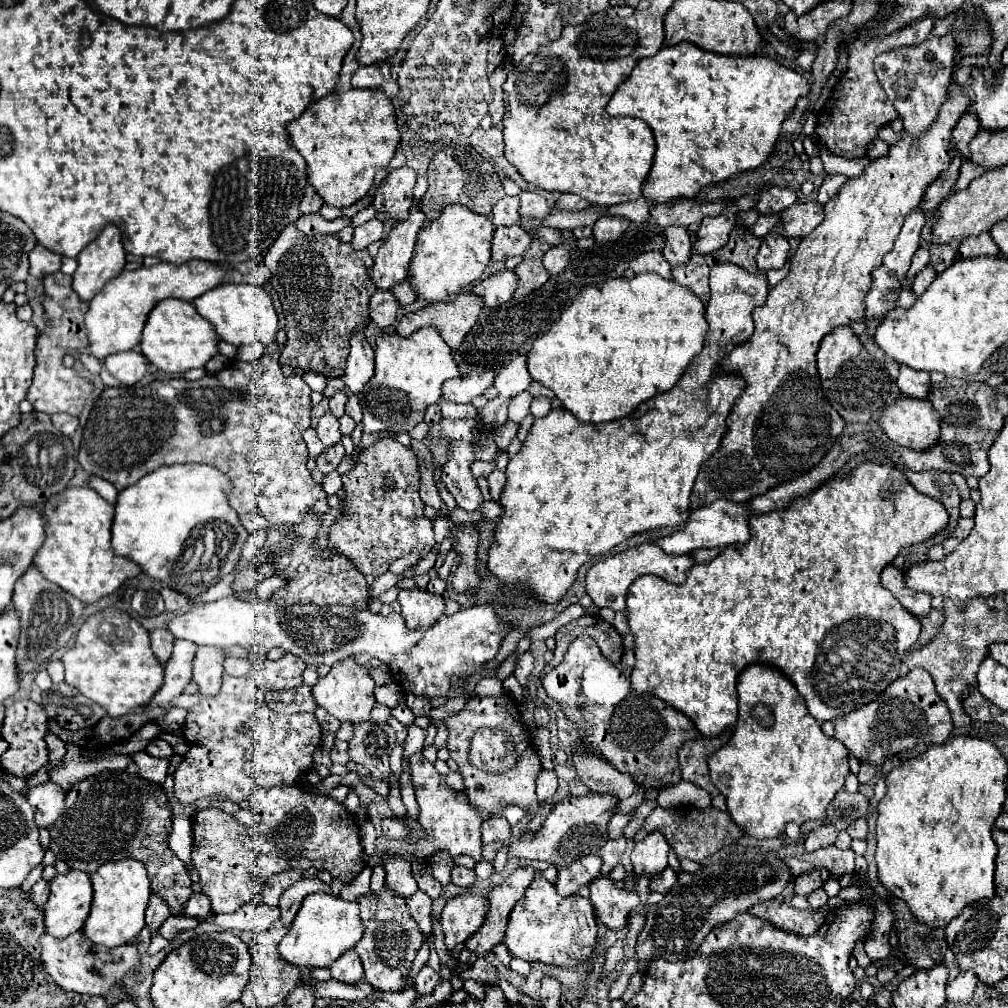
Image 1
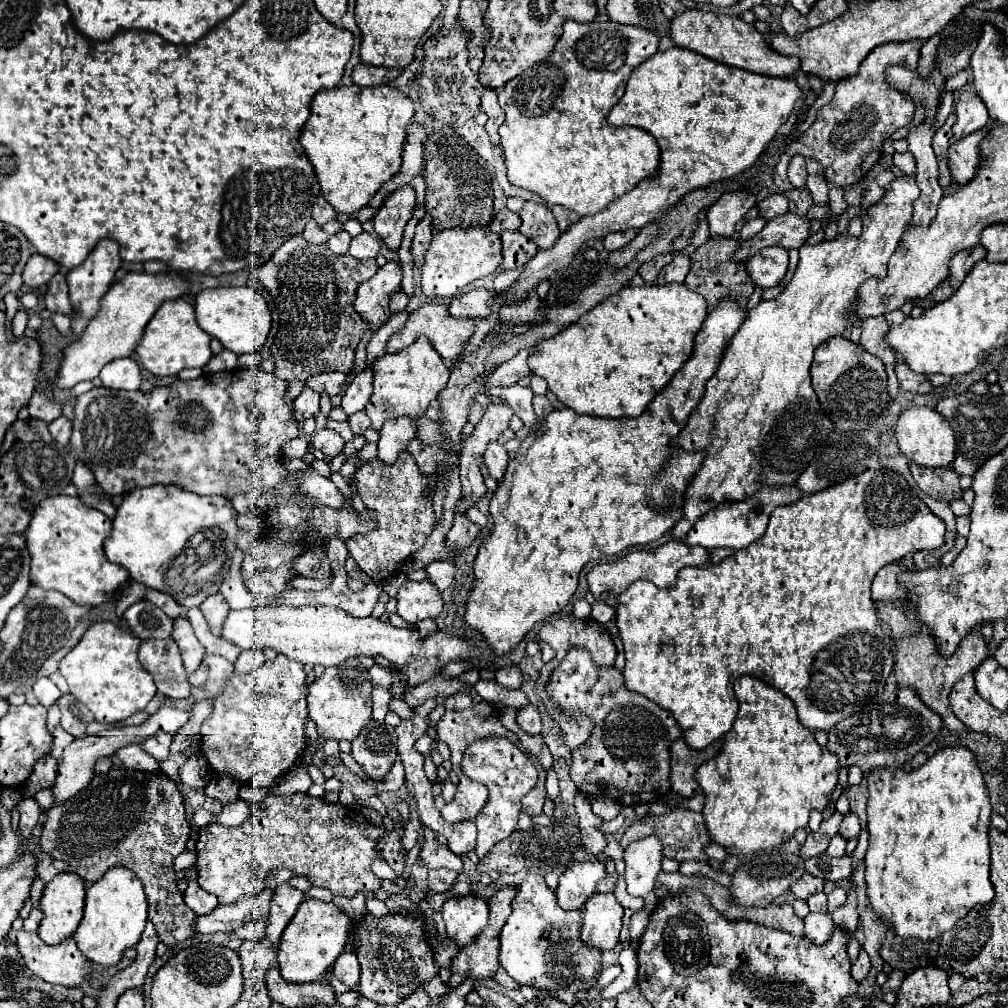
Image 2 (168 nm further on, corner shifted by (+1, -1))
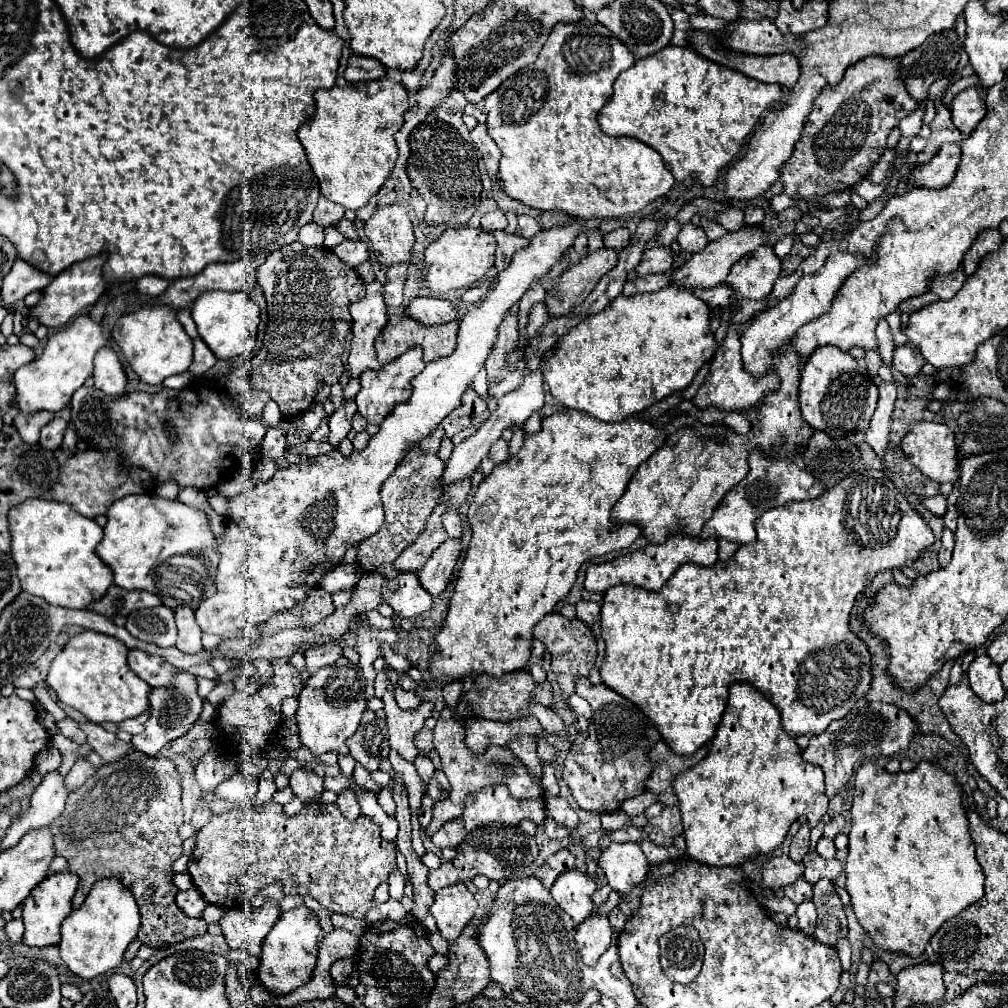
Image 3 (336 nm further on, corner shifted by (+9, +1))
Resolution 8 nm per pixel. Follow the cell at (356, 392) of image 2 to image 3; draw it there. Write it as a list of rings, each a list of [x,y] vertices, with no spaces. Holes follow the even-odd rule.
[[[343,402],[335,410],[335,414],[329,416],[329,444],[331,446],[337,448],[339,442],[343,438],[347,438],[347,434],[351,430],[351,418],[353,418],[355,412],[357,412],[357,408],[355,408],[353,402]]]

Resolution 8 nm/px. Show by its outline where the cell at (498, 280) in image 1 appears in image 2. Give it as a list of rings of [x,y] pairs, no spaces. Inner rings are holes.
[[[475,288],[459,298],[453,298],[449,304],[449,312],[453,318],[487,318],[491,314],[491,298],[495,290]]]

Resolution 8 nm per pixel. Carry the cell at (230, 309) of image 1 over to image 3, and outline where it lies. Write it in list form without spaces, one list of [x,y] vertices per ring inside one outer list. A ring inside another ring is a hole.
[[[203,292],[193,306],[191,318],[197,324],[197,332],[203,342],[211,348],[211,352],[221,358],[229,360],[237,356],[248,358],[255,347],[255,336],[259,326],[259,306],[243,292]]]

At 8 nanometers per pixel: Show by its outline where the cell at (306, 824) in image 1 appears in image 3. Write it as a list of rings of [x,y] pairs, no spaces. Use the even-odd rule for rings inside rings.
[[[267,802],[257,808],[229,810],[225,814],[217,814],[211,822],[201,828],[197,836],[197,844],[193,856],[189,860],[189,874],[195,888],[201,896],[215,906],[235,908],[241,904],[249,904],[251,898],[271,882],[281,882],[285,894],[311,896],[329,912],[351,916],[363,902],[373,898],[373,890],[387,880],[387,876],[397,868],[395,862],[397,850],[393,842],[385,842],[381,838],[379,826],[371,822],[367,816],[359,816],[357,820],[347,820],[337,804],[305,804],[305,814],[297,814],[293,818],[281,812],[281,806],[275,802]]]

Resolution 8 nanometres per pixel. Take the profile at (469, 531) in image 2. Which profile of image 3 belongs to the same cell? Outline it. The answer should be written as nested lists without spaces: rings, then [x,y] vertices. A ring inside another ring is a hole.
[[[445,540],[431,556],[431,560],[417,572],[423,588],[437,598],[449,584],[457,558],[461,552],[461,540]]]

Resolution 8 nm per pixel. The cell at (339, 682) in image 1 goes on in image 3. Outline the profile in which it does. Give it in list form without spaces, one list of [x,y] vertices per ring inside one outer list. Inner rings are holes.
[[[341,658],[333,666],[321,668],[317,674],[309,678],[307,686],[299,694],[295,718],[301,744],[309,748],[315,758],[319,758],[325,752],[349,754],[345,740],[355,734],[365,708],[365,680],[357,664],[353,664],[347,658]]]

